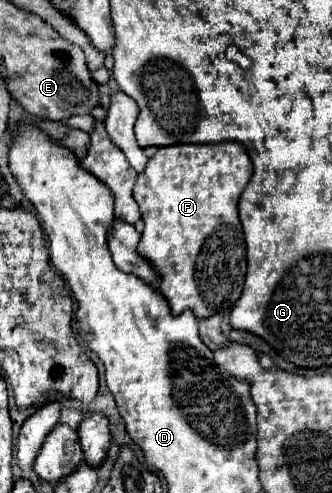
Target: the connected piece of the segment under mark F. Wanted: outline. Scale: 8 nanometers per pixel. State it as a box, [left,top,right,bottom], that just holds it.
[133,142,253,318]

